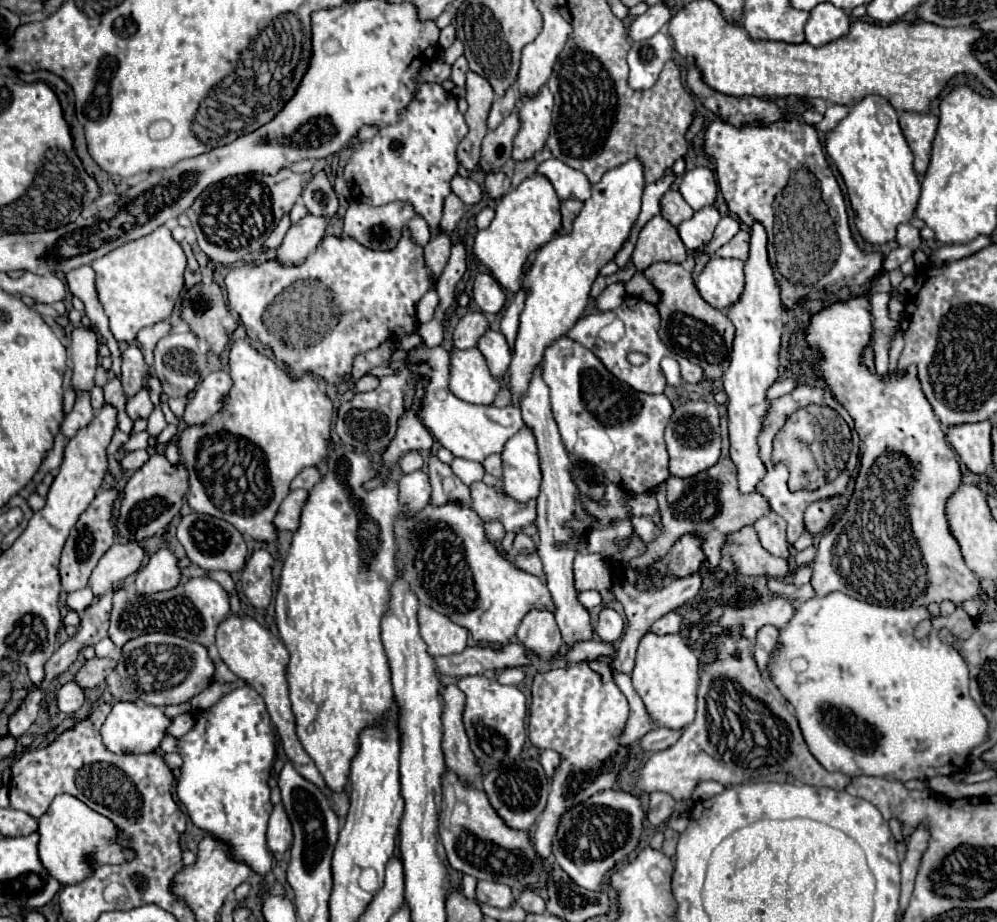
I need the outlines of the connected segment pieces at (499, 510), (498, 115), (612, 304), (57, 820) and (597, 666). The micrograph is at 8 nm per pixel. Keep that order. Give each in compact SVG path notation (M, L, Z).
M483 482L471 484L471 508L479 514L483 522L501 520L505 530L521 530L537 518L537 500L517 502L509 496L499 494L495 488L485 486Z
M509 88L501 98L497 98L489 110L489 118L487 118L487 126L493 130L497 128L517 106L517 92L513 88Z
M621 282L611 284L609 288L605 288L601 292L601 296L595 300L595 308L599 312L607 312L607 310L615 310L621 304L621 298L625 294L625 286Z
M59 794L51 802L49 810L39 818L39 860L43 868L57 880L61 886L71 886L81 882L85 874L89 874L89 862L87 856L91 854L99 864L117 864L125 862L125 858L133 858L133 852L123 850L121 846L113 846L113 838L117 838L117 832L113 830L113 822L109 822L105 816L89 810L81 800Z
M601 660L579 662L537 674L531 694L529 740L541 750L557 750L563 758L553 776L547 808L539 816L533 836L537 856L547 860L551 854L549 842L557 832L557 818L561 818L561 814L565 814L565 810L573 808L577 802L583 802L585 798L607 790L617 782L617 774L623 770L627 760L627 746L621 746L617 738L625 728L629 704L613 680L613 668Z

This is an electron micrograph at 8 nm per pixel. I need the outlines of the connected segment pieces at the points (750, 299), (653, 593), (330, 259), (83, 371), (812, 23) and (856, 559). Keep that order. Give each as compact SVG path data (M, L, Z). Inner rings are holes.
M755 222L751 226L743 294L725 312L735 326L731 364L725 372L725 392L729 396L727 412L729 412L731 460L737 464L739 490L749 494L755 490L755 484L765 476L765 466L757 454L757 434L761 432L761 418L765 416L769 408L765 390L779 376L777 354L779 354L781 332L783 332L783 306L781 306L781 296L773 278L769 258L767 258L767 232L761 222Z
M693 574L689 578L677 578L661 588L647 588L643 584L631 584L631 582L617 582L617 586L613 588L615 594L617 594L617 600L623 604L625 608L625 616L627 616L627 630L623 632L623 638L619 640L619 654L615 656L613 660L613 668L621 674L631 674L633 672L633 666L635 666L635 652L637 652L637 646L639 646L639 640L649 632L651 624L661 618L663 614L691 602L697 592L701 588L701 576L699 574Z
M407 230L401 242L397 244L397 250L385 254L377 254L375 250L369 250L359 242L353 242L353 238L347 236L327 236L317 246L315 254L311 254L299 266L281 266L275 260L269 260L267 264L259 266L239 264L231 268L225 276L225 286L229 306L243 320L247 336L253 336L255 342L271 346L275 358L287 364L289 374L297 376L309 372L323 376L329 382L339 382L347 372L351 372L353 358L359 352L373 350L383 340L399 338L403 332L413 332L417 328L415 306L427 290L435 288L435 284L429 280L429 272L423 266L423 248L409 238ZM329 292L333 294L333 314L337 318L337 324L333 328L329 328L329 322L333 322L333 318L329 318Z
M91 328L73 330L71 384L75 392L91 392L95 386L93 378L95 378L95 368L97 368L97 348L99 348L99 338Z
M829 2L819 4L811 10L809 22L805 26L807 42L811 46L823 46L823 44L835 42L835 40L847 36L849 26L851 26L851 20L841 8L829 4Z
M867 298L831 304L829 308L811 316L807 326L807 342L821 352L821 360L817 362L819 376L827 382L833 396L855 420L863 452L853 496L843 516L833 524L829 532L821 536L817 556L813 560L811 586L815 588L817 596L839 590L851 598L879 606L929 606L931 602L943 600L961 604L979 596L981 586L977 576L965 566L957 540L949 534L947 518L943 512L949 494L953 494L953 490L957 490L961 484L959 462L951 446L945 442L941 422L935 418L925 394L921 394L913 366L907 370L907 374L901 376L901 380L897 380L889 376L879 378L875 372L869 372L859 364L861 352L871 338L873 316L869 312ZM881 456L885 456L885 462L881 462L879 468L877 464Z

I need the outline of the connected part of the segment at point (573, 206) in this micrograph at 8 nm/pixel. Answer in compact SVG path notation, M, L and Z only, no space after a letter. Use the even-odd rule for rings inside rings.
M563 200L561 202L561 214L563 214L563 222L561 222L561 234L569 234L569 226L573 224L573 218L581 212L583 202L577 200Z

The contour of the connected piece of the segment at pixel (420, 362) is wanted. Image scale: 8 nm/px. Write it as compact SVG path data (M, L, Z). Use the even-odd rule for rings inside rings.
M419 346L407 352L407 372L415 376L415 386L425 384L425 394L419 400L419 418L435 440L445 446L453 456L483 462L491 454L499 454L505 442L521 430L525 424L521 412L515 406L497 408L497 406L475 406L455 398L447 386L449 380L449 352L443 346Z

